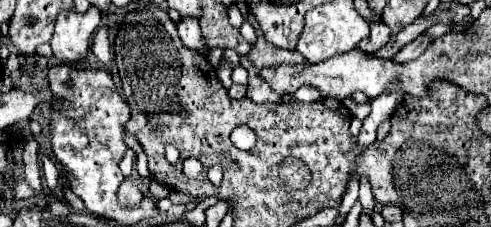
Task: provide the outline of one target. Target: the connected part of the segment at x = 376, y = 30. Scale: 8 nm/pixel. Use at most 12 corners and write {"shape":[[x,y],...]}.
{"shape":[[384,22],[370,24],[370,36],[358,44],[368,54],[378,52],[390,40]]}

